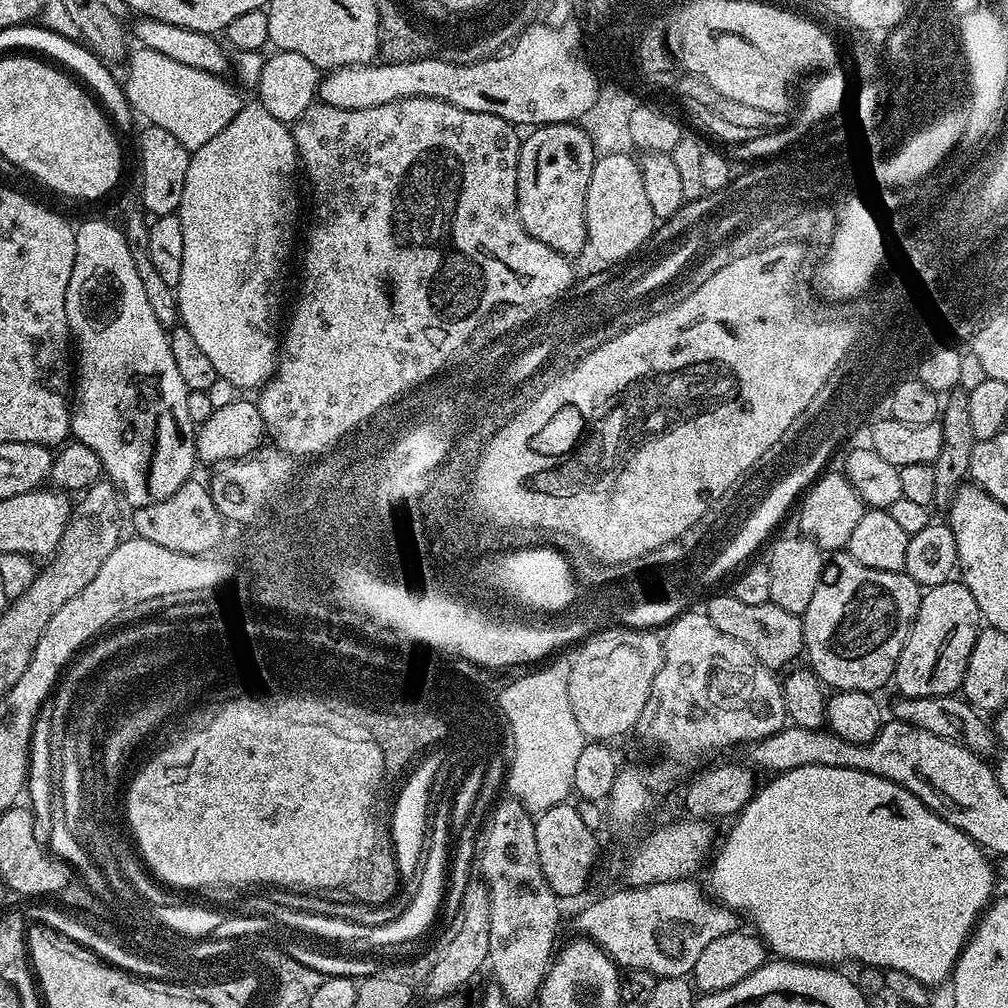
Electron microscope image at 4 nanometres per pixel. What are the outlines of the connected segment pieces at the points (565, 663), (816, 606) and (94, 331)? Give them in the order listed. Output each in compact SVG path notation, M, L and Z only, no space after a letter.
M567 659L556 660L553 662L553 664L550 664L550 663L551 662L548 662L548 663L545 663L543 666L540 666L540 667L545 666L545 668L540 668L537 670L537 672L528 672L525 674L525 676L518 677L516 681L514 682L511 681L511 682L506 683L505 689L502 690L501 696L500 696L500 702L502 704L502 712L505 718L508 720L509 730L515 732L516 738L517 738L517 750L510 754L510 767L507 769L507 772L506 772L506 788L507 788L507 791L508 791L508 788L510 791L512 791L509 793L511 793L511 795L515 797L515 799L520 801L520 804L527 810L527 812L531 812L533 814L539 814L539 813L545 812L546 810L550 810L554 806L563 804L565 803L565 801L569 799L569 797L573 795L572 783L574 782L574 765L578 763L578 754L582 754L582 750L584 749L584 745L586 743L586 737L584 737L584 735L582 734L582 730L578 726L578 721L574 719L574 710L570 710L570 663Z
M836 554L825 563L823 572L820 573L820 585L814 590L814 598L810 598L810 606L806 606L803 614L804 621L804 652L806 653L807 663L813 672L816 673L821 684L832 690L841 692L870 692L879 693L879 688L884 683L891 681L896 674L896 663L902 654L902 646L908 641L908 635L912 629L914 618L918 614L918 606L922 589L919 584L914 582L914 578L910 578L902 572L887 572L886 570L874 570L870 566L862 566L856 560L847 554Z
M88 220L84 225L76 228L76 249L74 250L74 270L70 274L70 286L66 286L66 318L70 329L71 339L74 341L74 364L78 375L74 380L74 407L70 412L70 432L79 443L90 446L94 454L98 454L100 467L105 477L109 476L118 487L124 491L123 503L133 509L150 506L152 503L162 502L186 483L193 475L192 467L198 464L196 454L197 429L190 420L186 410L188 387L178 375L178 366L174 366L174 354L170 354L168 345L169 333L159 324L150 310L150 302L146 302L146 293L142 291L142 278L138 278L138 270L134 270L134 258L130 255L130 246L126 246L126 238L119 227L116 228L108 220Z

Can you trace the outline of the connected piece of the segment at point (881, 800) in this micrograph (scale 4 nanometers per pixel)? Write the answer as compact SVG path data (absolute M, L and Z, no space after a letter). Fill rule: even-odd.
M798 766L789 772L771 777L768 785L757 787L756 795L747 804L744 811L731 821L732 829L724 840L724 845L715 849L710 860L712 868L712 888L710 892L725 908L731 908L741 917L752 919L757 928L759 939L770 949L773 957L781 960L793 960L796 964L815 964L817 966L844 966L847 960L856 964L865 964L868 968L879 970L902 970L918 978L918 982L929 986L940 984L951 977L956 969L960 951L976 927L977 920L984 909L992 903L996 888L997 873L991 864L989 853L970 839L962 830L947 824L941 816L934 814L910 790L878 778L862 770L850 770L842 766Z

